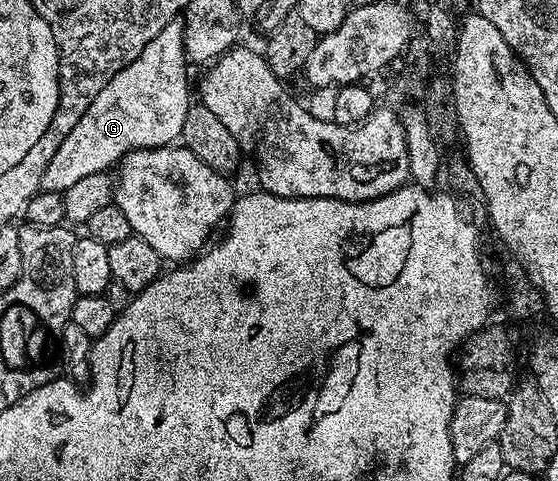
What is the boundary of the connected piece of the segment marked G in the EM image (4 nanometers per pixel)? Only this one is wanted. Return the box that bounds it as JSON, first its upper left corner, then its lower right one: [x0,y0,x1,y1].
[42,19,191,193]

